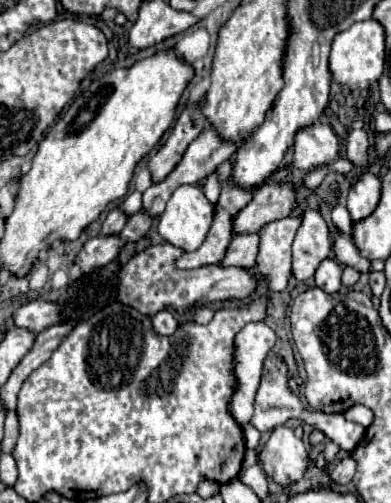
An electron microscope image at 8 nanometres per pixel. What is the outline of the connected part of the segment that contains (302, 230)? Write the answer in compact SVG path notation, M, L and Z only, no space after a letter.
M310 209L304 213L302 225L296 231L292 243L292 273L298 281L306 281L314 275L320 261L332 253L332 231L320 211Z

